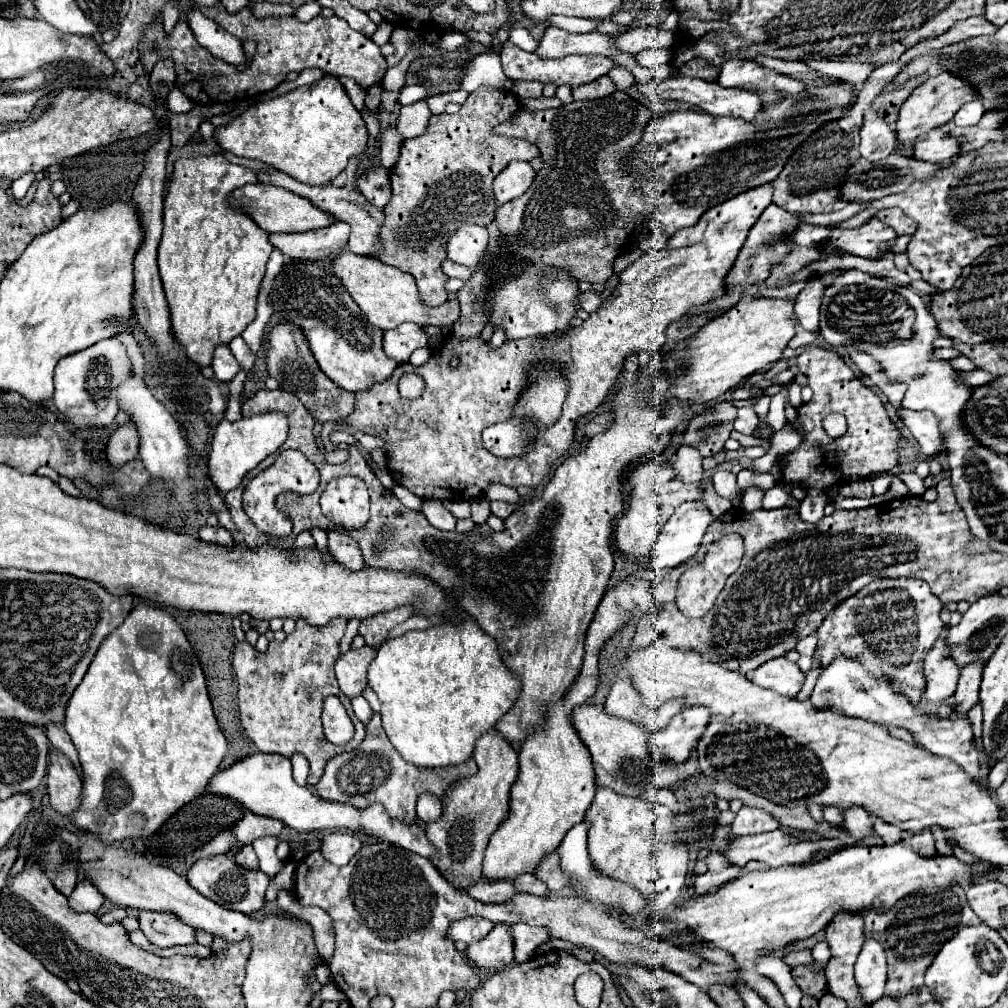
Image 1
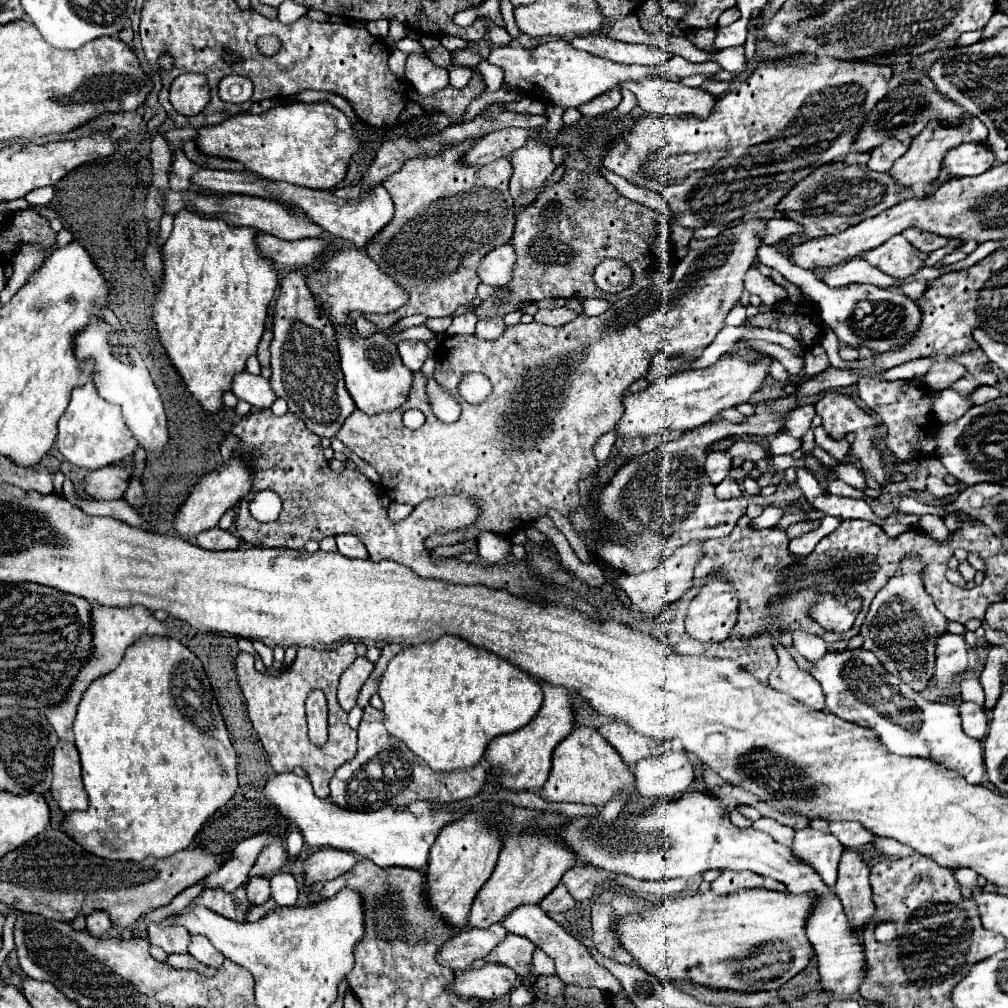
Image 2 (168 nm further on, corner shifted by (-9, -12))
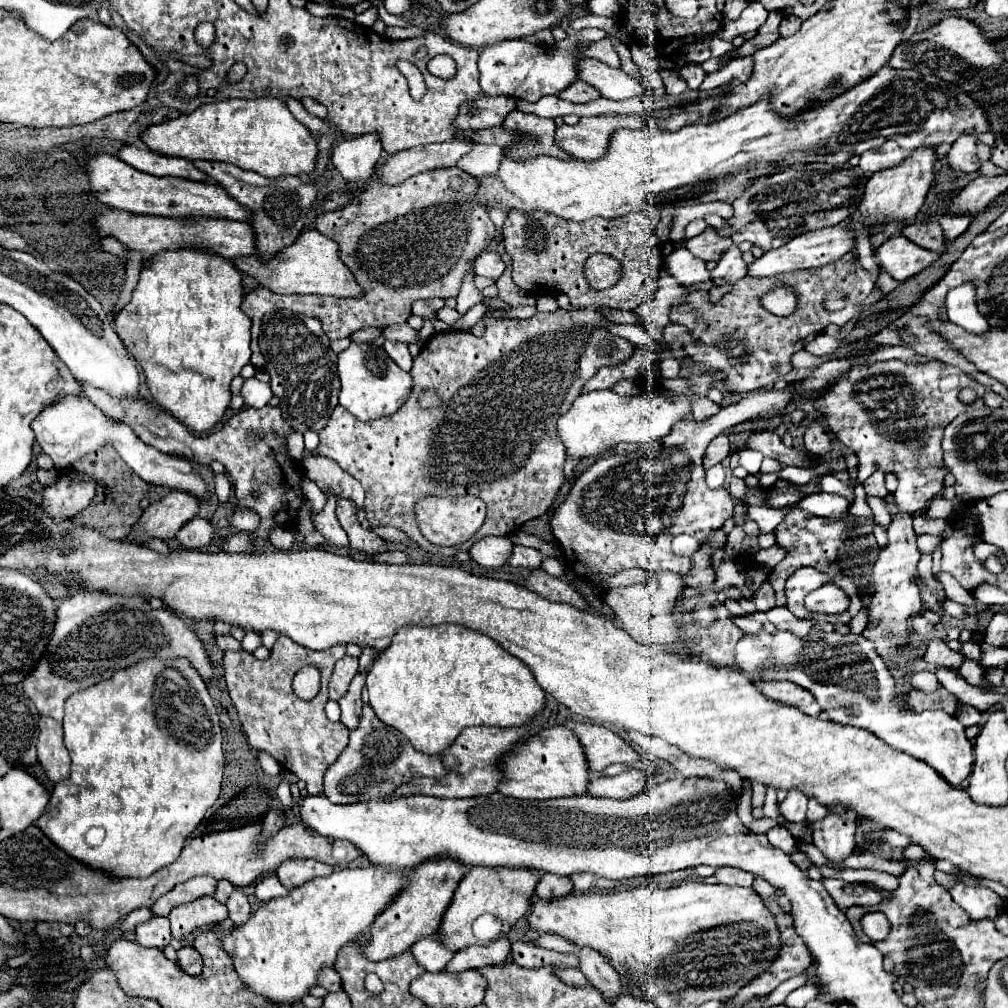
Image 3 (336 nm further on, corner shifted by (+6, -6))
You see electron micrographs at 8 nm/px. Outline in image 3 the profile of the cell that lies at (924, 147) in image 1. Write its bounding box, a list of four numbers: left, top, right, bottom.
[947,134,991,172]

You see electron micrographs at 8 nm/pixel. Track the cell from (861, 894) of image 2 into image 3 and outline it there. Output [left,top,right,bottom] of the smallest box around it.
[813,810,857,862]

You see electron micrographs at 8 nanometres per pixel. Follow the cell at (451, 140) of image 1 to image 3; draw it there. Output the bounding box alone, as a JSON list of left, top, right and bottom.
[241,168,495,370]

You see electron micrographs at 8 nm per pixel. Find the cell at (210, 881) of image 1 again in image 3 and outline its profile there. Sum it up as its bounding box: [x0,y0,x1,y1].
[169,896,227,940]

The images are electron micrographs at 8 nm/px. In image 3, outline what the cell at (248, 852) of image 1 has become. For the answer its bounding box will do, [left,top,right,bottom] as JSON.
[225,890,251,926]

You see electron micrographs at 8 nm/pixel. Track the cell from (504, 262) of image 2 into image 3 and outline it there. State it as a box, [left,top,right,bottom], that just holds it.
[475,252,507,280]

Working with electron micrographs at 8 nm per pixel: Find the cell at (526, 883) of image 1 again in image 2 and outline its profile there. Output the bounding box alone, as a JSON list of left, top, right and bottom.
[540,884,574,912]

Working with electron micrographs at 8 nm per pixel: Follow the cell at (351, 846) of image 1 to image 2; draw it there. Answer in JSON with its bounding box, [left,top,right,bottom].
[304,848,358,892]

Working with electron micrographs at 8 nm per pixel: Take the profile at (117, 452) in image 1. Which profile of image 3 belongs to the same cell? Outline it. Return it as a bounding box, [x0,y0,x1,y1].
[41,476,95,522]

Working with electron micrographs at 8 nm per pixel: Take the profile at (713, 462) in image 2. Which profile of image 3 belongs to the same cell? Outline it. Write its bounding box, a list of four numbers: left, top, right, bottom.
[703,434,731,468]

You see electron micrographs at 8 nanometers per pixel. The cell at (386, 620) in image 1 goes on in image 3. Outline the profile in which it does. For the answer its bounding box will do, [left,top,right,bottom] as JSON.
[339,674,365,730]

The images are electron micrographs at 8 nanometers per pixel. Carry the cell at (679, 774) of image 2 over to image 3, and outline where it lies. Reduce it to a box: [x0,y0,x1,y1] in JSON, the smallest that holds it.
[587,768,647,800]

